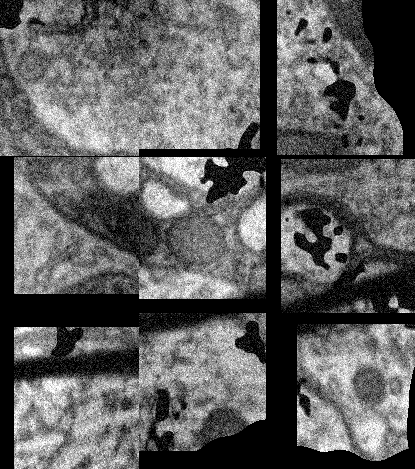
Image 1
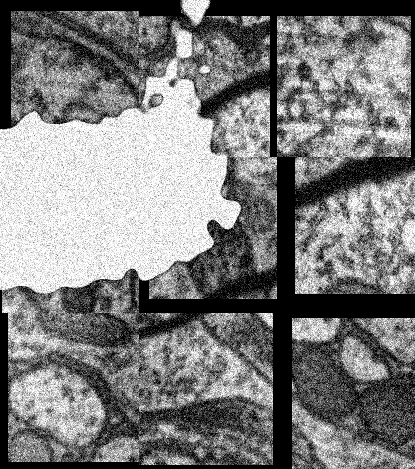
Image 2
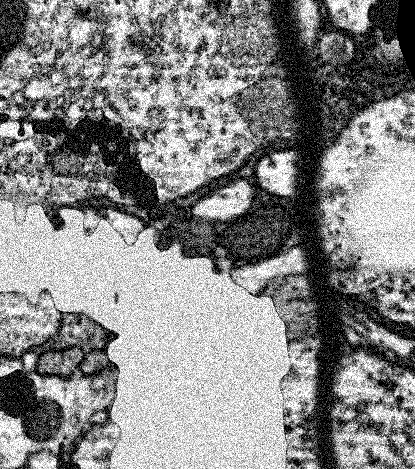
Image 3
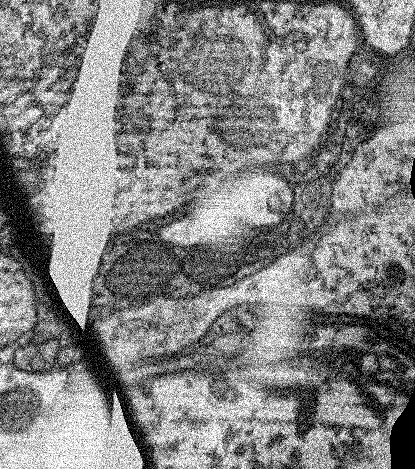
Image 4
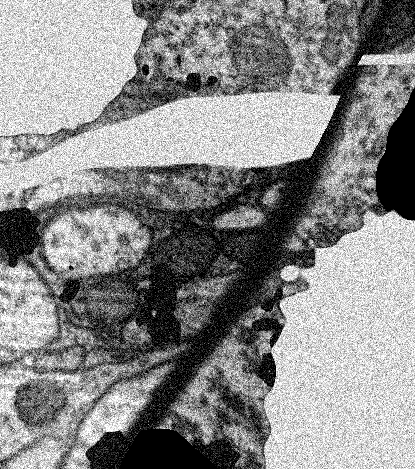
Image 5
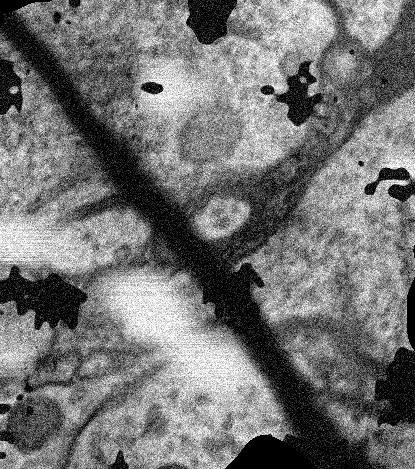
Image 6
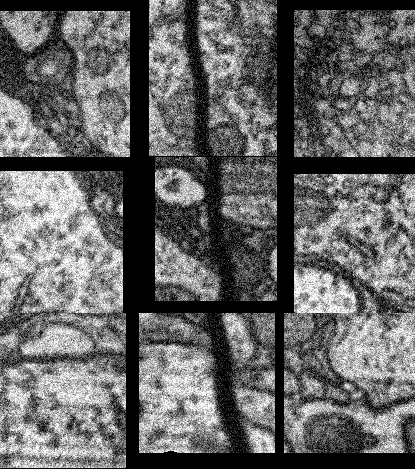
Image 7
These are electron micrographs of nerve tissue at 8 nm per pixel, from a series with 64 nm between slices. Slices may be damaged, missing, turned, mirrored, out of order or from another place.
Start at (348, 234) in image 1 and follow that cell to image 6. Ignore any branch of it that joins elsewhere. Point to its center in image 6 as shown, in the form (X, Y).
(84, 245)

